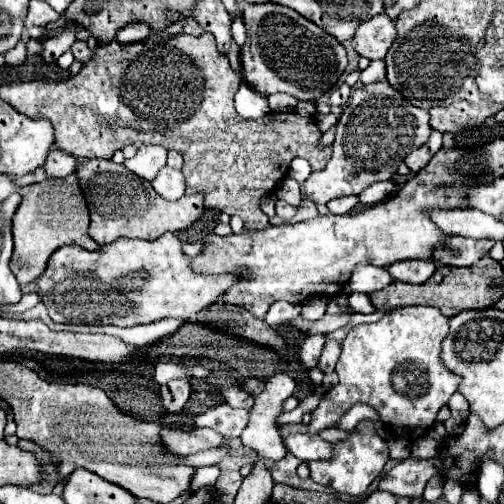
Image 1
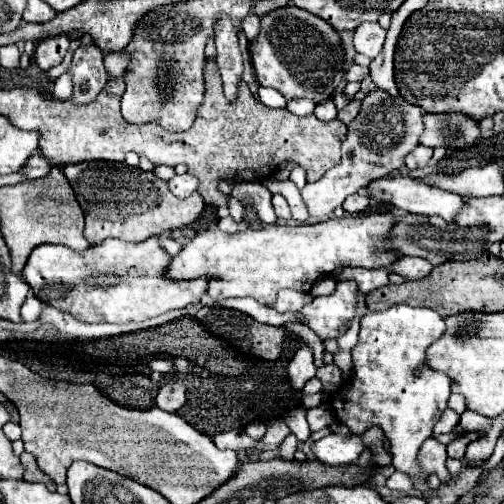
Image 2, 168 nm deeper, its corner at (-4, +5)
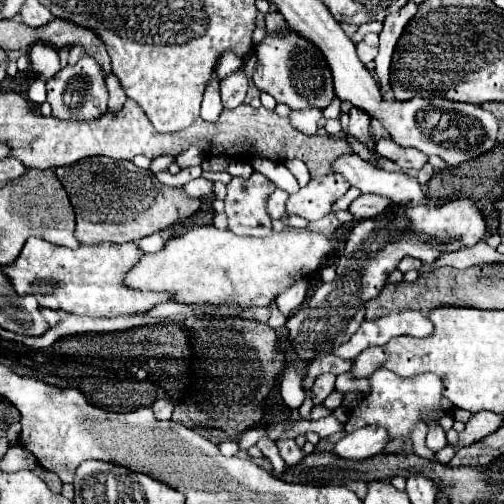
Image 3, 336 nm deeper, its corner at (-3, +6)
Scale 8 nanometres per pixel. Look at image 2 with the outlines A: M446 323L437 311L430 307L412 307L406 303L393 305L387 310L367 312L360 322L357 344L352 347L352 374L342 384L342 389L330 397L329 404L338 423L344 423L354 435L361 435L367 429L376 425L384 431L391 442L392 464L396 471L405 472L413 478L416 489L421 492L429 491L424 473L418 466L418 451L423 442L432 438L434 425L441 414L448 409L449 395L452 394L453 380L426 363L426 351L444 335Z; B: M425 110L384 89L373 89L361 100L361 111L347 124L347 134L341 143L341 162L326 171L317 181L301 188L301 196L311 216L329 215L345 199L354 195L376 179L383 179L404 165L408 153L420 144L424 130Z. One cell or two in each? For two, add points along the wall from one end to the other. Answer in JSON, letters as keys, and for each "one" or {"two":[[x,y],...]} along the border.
{"A":"one","B":"one"}

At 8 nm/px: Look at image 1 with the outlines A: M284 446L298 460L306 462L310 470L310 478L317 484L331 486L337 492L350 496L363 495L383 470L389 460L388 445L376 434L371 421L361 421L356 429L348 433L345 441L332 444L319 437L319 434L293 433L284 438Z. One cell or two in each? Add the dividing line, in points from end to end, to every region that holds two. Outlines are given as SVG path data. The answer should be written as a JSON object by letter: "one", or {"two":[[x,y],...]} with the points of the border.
{"A":{"two":[[334,444],[335,454],[330,459],[306,462]]}}

